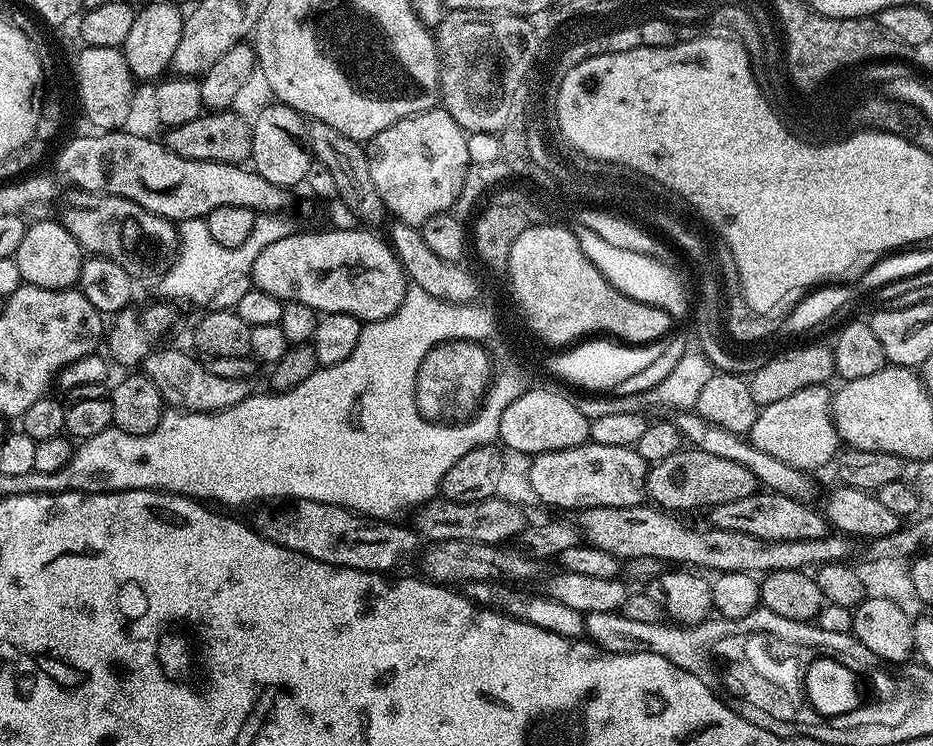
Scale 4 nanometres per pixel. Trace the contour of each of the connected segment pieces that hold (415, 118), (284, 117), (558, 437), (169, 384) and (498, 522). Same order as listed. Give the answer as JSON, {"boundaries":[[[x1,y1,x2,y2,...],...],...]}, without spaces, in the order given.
{"boundaries":[[[443,106,419,112,386,126,382,134,367,141,370,175,382,194,382,202,401,224,422,226,440,212,455,209,456,199,466,192,469,174,468,137]],[[272,102,257,114,252,125,252,159,251,167,266,182,274,182,274,186,292,190,295,184,303,185,308,178,310,166,314,163,312,149,308,137,308,124,305,117,285,104]],[[532,388,521,391,518,398,514,398,514,402,510,402,510,406,506,406,506,410,502,410,502,422,500,423,499,443,505,449,521,451,522,454,530,457,538,454,546,454,550,450,570,450,579,444,589,443,588,434,589,420,581,410,578,410,577,401,568,396,563,396,560,392,555,392,552,388]],[[176,348,149,351,142,363,142,372,158,386,165,405,181,412,224,412,230,406,238,406,238,402,254,392,249,381,218,378,218,374,210,374,207,363,199,364,190,353,179,352]],[[496,495,482,502,454,502,443,498,425,500,411,513,410,527,417,537,424,542,486,542,487,544,504,544,515,541,526,527,525,509,517,504,500,500]]]}

